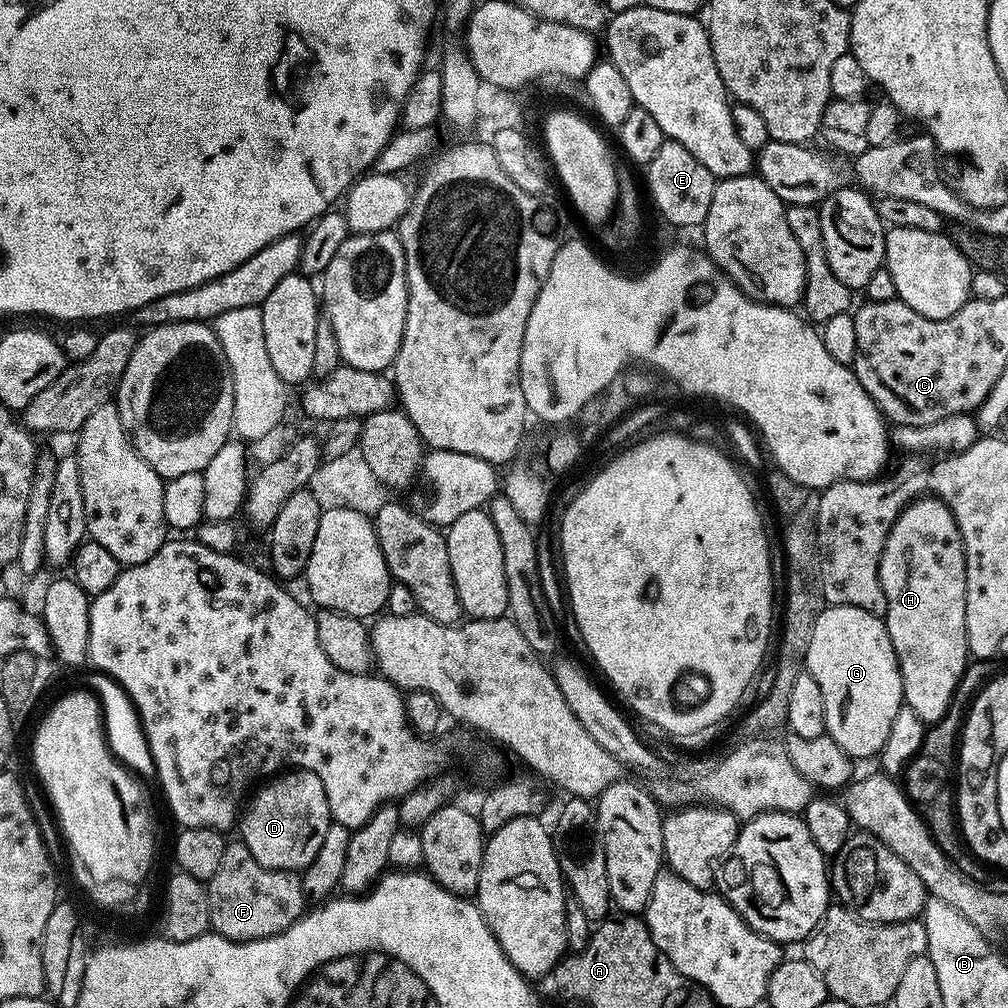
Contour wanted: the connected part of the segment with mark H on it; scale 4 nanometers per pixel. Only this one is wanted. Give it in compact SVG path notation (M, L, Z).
M925 494L912 500L900 509L898 518L892 523L890 534L884 543L882 558L880 559L880 585L886 594L886 610L883 614L884 625L888 628L890 642L894 646L894 654L898 658L898 666L902 674L902 690L904 691L904 704L918 718L922 718L925 726L937 724L940 719L948 713L948 707L952 705L952 696L956 692L960 680L964 676L964 670L970 663L970 653L968 650L968 635L966 634L966 554L962 546L962 534L958 530L958 522L954 514L948 509L947 503L943 499L935 500L935 495Z

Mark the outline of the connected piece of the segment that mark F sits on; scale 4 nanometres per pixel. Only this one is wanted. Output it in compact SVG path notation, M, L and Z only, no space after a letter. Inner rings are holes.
M243 840L225 843L222 866L206 882L208 890L208 923L211 931L228 940L262 940L294 926L309 907L300 876L295 872L264 868L250 854Z

